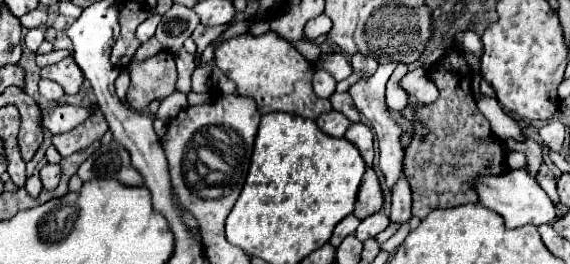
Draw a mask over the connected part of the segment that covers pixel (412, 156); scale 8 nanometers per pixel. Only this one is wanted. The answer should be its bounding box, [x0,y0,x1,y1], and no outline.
[405,49,505,219]

